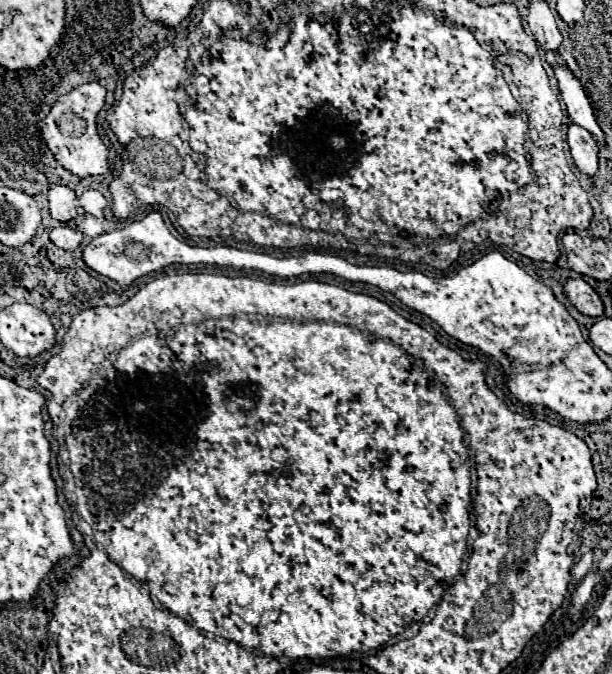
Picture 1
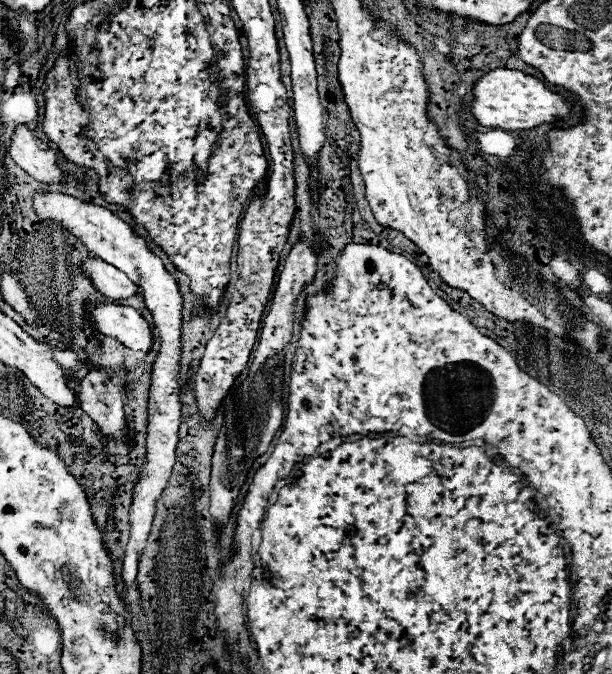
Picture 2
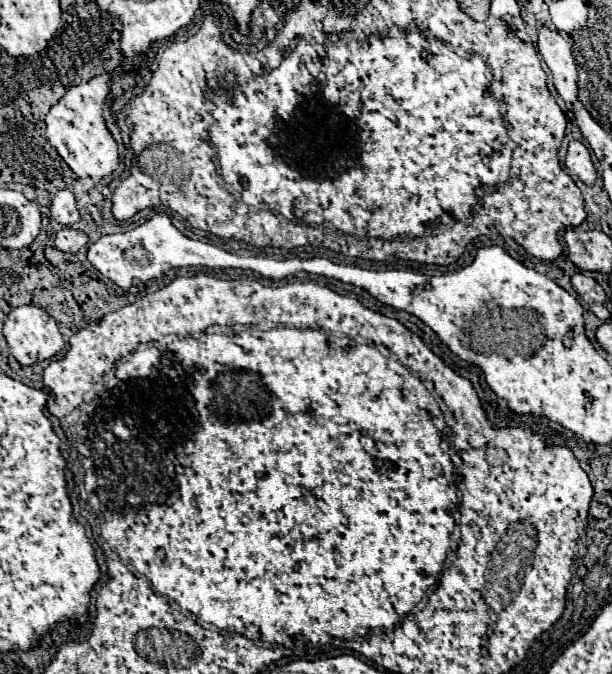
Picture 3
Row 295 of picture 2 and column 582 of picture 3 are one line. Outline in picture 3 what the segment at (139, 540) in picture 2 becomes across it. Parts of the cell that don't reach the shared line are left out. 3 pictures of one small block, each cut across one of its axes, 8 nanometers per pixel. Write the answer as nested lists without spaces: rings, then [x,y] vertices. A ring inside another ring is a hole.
[[[572,140],[566,154],[566,168],[570,170],[570,176],[580,178],[586,186],[592,186],[596,180],[596,168],[592,164],[588,148],[580,140]]]

